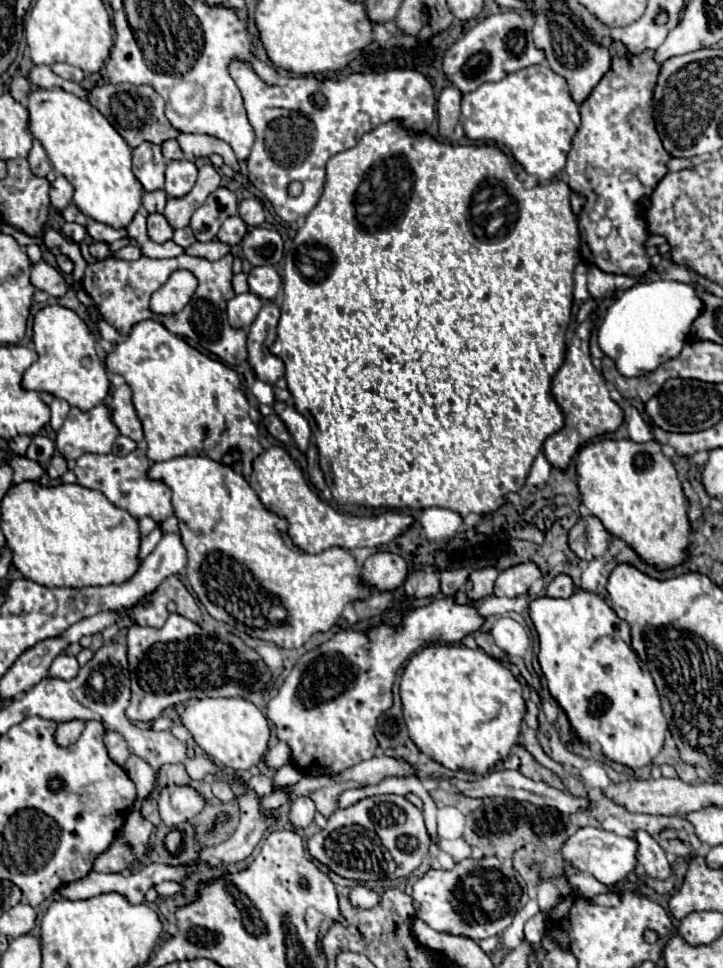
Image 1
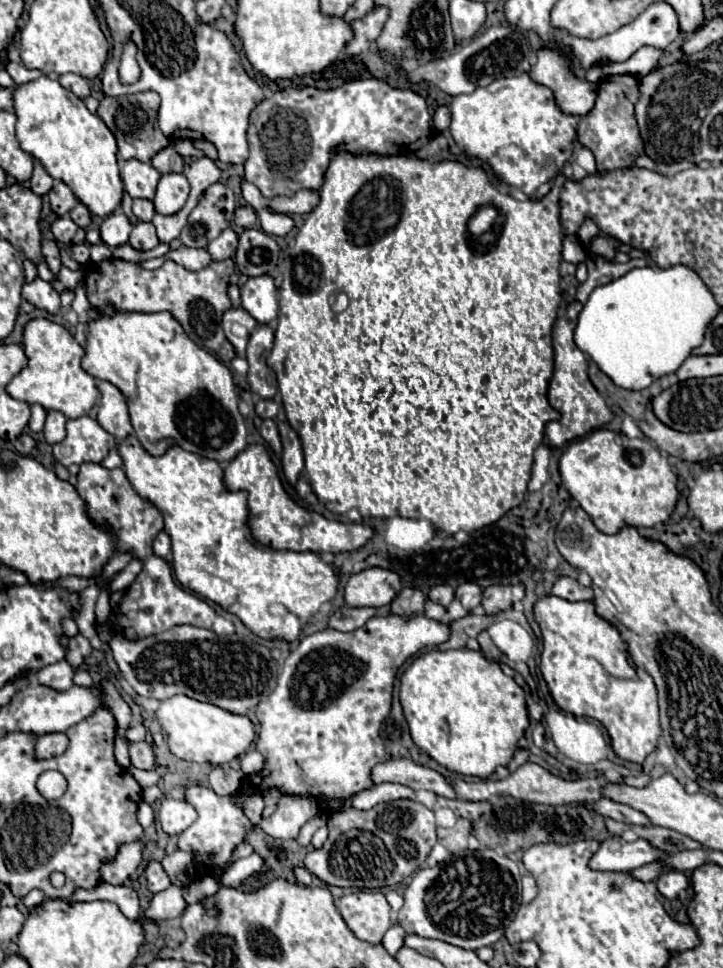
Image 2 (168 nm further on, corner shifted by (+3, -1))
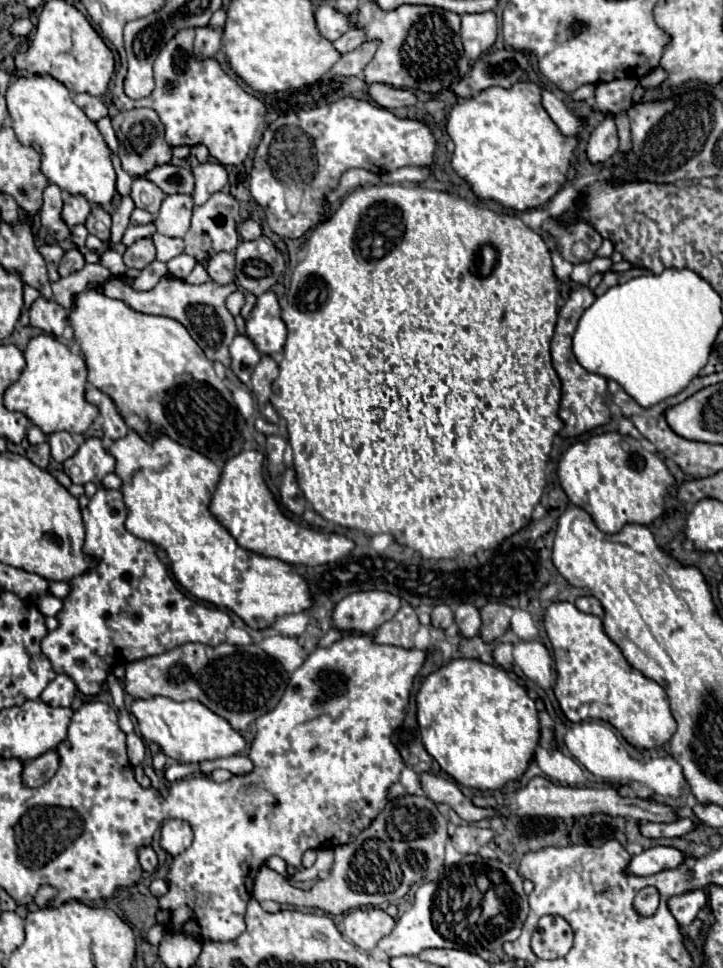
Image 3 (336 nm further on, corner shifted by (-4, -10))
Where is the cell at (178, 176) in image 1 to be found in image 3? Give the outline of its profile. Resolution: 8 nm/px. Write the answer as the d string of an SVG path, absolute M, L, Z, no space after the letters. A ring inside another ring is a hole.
M172 194L164 198L154 224L158 232L164 236L184 238L184 234L190 228L190 216L192 216L192 196Z

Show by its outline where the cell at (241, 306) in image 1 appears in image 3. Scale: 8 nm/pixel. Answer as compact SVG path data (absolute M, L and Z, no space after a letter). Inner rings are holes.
M236 336L230 344L230 358L232 358L232 372L238 376L242 384L250 382L250 376L254 372L254 366L260 360L260 352L254 348L254 344L248 340L248 336Z

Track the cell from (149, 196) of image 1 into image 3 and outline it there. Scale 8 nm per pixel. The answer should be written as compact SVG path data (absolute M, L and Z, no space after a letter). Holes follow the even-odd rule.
M134 208L132 214L130 214L130 224L132 224L132 226L136 226L136 224L148 224L148 222L152 222L152 220L154 220L152 214L146 212L146 210L140 210L140 208Z

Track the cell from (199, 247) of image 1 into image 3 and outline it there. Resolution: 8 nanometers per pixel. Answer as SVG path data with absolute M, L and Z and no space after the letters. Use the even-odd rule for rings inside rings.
M198 264L198 266L192 270L192 274L186 278L188 284L204 284L206 280L210 280L210 276L208 276L208 272L206 272L206 268L204 268L202 264Z

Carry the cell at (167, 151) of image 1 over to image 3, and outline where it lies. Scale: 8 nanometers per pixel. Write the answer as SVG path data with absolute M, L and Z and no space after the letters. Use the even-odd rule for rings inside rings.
M162 164L162 166L146 172L144 178L154 182L164 194L192 194L194 192L192 170L188 170L184 166Z

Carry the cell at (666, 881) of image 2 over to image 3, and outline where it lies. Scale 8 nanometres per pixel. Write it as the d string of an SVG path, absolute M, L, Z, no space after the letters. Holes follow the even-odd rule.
M692 890L682 896L674 896L668 902L668 906L680 926L690 926L692 920L696 918L696 914L704 908L704 904L706 904L706 894L702 890Z

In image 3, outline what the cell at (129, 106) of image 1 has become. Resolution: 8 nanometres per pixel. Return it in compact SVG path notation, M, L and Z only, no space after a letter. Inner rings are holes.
M136 108L128 112L120 112L118 116L112 118L112 126L120 144L120 160L122 168L130 176L142 176L150 172L154 166L168 164L172 158L172 148L164 140L162 132L162 122L158 120L158 114L150 108Z

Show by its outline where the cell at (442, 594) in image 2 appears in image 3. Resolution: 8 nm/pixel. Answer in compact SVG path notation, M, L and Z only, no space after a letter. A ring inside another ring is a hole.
M446 604L436 606L436 608L432 610L430 616L432 616L432 626L434 626L434 628L442 628L442 630L446 630L446 628L454 622L454 614L452 614L450 606L446 606Z

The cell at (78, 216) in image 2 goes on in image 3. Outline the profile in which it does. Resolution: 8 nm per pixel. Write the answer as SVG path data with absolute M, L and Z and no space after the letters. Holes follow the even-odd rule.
M94 204L92 206L92 212L86 220L86 228L90 234L98 236L102 242L108 242L110 240L110 226L112 226L112 218L110 218L110 212L106 212L102 206Z

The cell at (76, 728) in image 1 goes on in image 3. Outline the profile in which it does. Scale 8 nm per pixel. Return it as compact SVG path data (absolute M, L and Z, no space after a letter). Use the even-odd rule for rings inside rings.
M50 750L50 752L38 756L36 760L24 764L22 784L26 784L28 788L38 788L38 786L46 784L56 774L58 766L60 766L58 754L54 750Z

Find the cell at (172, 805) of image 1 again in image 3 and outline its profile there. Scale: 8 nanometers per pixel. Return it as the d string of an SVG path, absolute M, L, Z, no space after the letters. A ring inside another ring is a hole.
M166 820L160 830L160 846L170 856L182 854L192 844L192 828L182 820Z

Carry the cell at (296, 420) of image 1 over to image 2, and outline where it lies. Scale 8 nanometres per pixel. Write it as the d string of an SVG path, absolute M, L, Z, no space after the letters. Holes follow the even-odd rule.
M277 421L281 441L283 441L283 473L291 485L295 485L299 473L303 471L303 447L295 429L287 421Z

